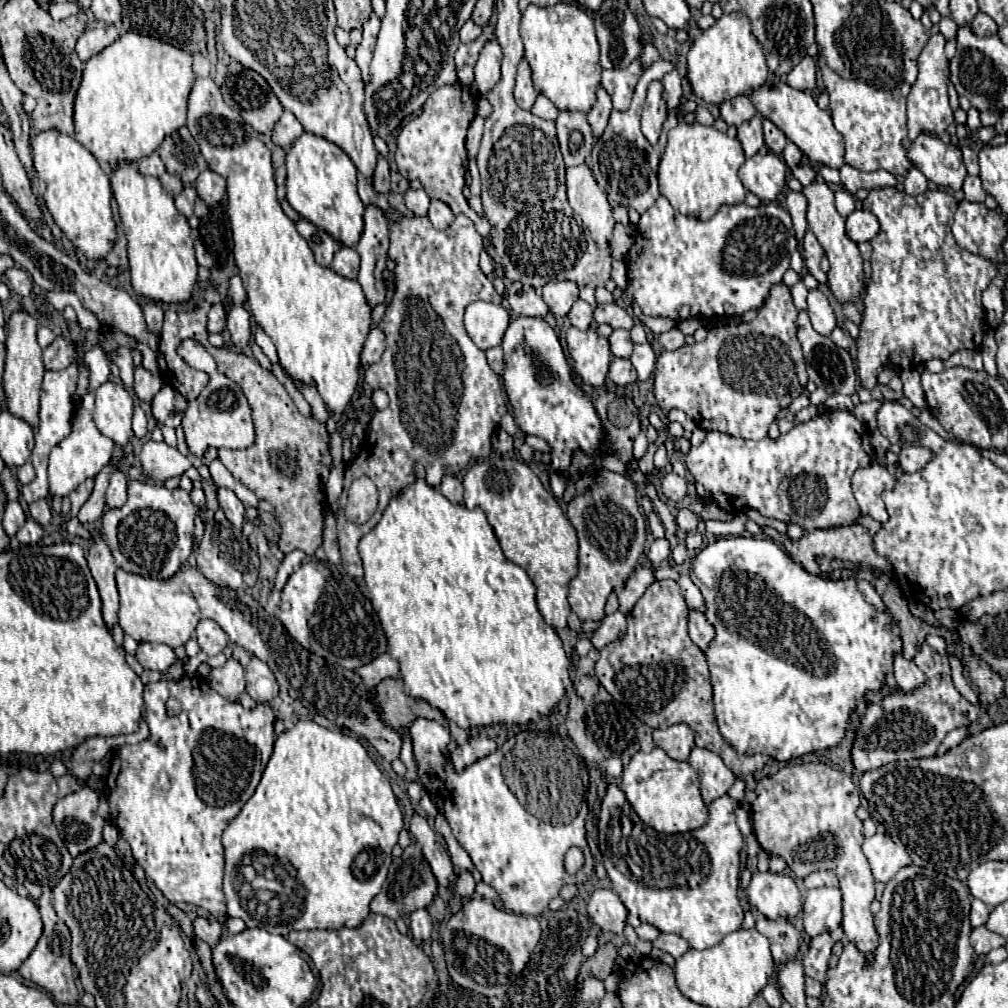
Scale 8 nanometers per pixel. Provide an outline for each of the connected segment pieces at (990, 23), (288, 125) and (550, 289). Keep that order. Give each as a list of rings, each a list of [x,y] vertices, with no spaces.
[[[977,13],[975,19],[971,21],[971,27],[981,37],[983,35],[995,35],[997,33],[997,23],[989,15],[985,15],[985,13]]]
[[[283,111],[281,119],[277,121],[275,129],[273,129],[273,143],[283,147],[283,149],[289,149],[289,145],[303,133],[303,127],[301,123],[295,119],[293,113],[289,111]]]
[[[553,281],[543,287],[543,299],[555,317],[565,317],[579,299],[579,289],[573,281]]]

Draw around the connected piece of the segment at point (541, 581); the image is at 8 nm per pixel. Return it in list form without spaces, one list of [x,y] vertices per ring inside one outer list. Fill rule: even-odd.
[[[495,457],[495,461],[487,459],[467,469],[463,475],[463,501],[467,509],[483,509],[499,539],[503,555],[523,567],[535,583],[537,607],[545,623],[563,629],[571,613],[567,585],[578,573],[578,538],[557,499],[541,485],[527,463]]]

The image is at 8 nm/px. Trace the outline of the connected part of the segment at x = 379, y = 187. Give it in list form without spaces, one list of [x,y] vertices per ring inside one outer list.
[[[383,157],[377,159],[377,167],[375,167],[375,175],[373,175],[373,189],[383,195],[389,195],[389,191],[391,191],[389,165],[387,165],[387,159],[383,159]]]

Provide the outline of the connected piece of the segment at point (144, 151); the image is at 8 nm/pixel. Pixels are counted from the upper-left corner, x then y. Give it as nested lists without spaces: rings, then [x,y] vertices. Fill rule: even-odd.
[[[133,31],[123,33],[117,41],[93,55],[83,69],[83,79],[75,97],[75,139],[87,147],[97,159],[109,165],[121,161],[139,161],[151,155],[167,135],[185,125],[187,99],[195,83],[193,55],[171,43]]]

